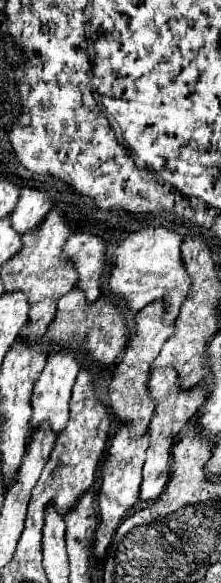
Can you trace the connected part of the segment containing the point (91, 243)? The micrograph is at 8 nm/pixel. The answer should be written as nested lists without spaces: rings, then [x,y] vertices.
[[[73,233],[63,245],[63,257],[73,261],[77,271],[77,287],[85,293],[85,301],[93,303],[101,295],[101,279],[107,269],[103,261],[105,243],[91,233]]]

